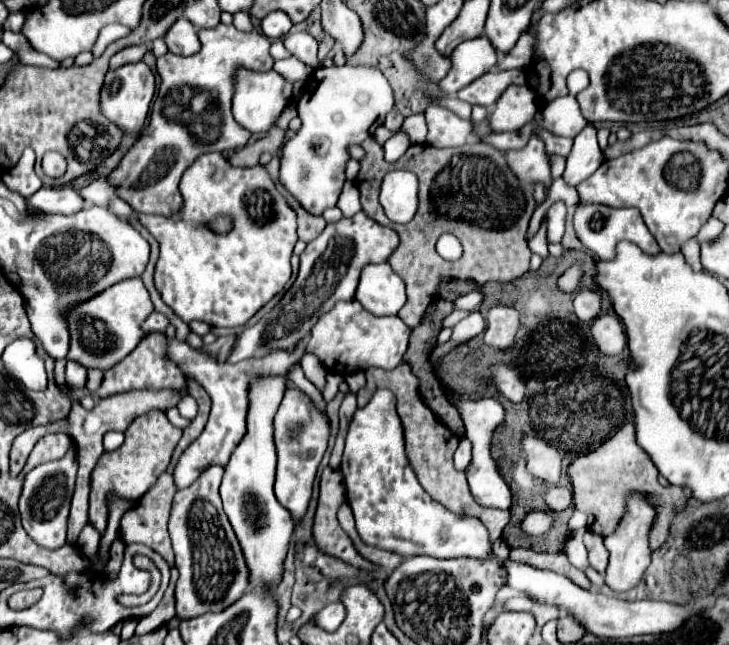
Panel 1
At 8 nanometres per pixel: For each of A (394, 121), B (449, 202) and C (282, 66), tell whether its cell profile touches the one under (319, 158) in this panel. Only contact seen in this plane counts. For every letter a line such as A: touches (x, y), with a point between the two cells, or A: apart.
A: touches (386, 115)
B: touches (366, 138)
C: touches (310, 75)

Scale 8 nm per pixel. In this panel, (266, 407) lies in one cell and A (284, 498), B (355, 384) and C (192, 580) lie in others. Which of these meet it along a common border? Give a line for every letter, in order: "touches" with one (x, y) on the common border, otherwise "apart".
A: touches (276, 462)
B: apart
C: touches (232, 527)

